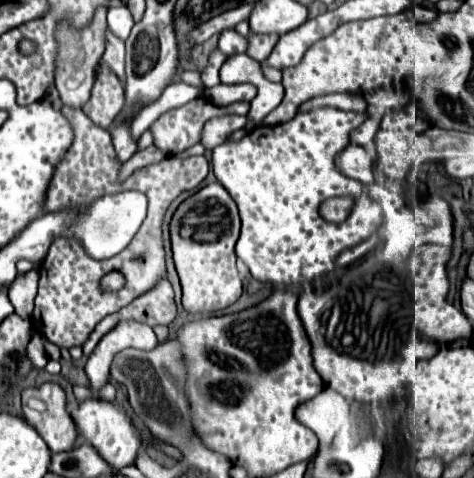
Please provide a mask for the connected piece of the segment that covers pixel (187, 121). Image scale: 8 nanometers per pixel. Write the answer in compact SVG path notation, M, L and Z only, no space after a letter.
M196 97L194 101L178 107L178 109L170 109L166 111L164 115L160 115L152 125L152 133L154 133L154 145L172 155L172 153L180 153L180 151L186 151L188 147L200 143L202 139L202 129L204 129L204 123L214 119L214 117L222 117L222 115L248 115L250 111L250 103L232 103L228 107L216 107L210 99L204 99L204 97Z

